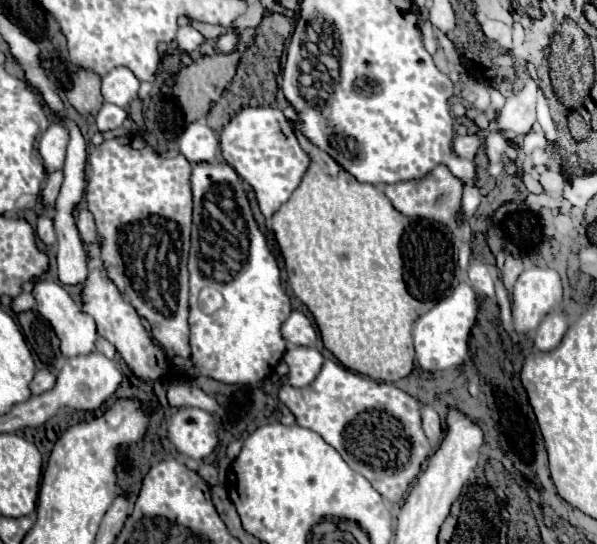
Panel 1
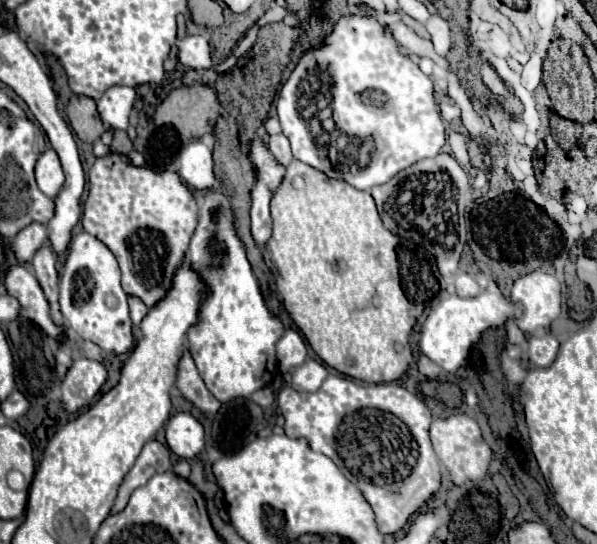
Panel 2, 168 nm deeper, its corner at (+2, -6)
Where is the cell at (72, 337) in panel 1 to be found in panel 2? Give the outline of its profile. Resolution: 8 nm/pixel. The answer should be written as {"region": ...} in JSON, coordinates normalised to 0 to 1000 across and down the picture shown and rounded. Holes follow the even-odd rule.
{"region":[[[34,485],[10,489],[7,526],[10,526],[10,537],[34,555],[34,577],[40,585],[60,592],[77,614],[90,618],[94,625],[97,625],[97,618],[107,618],[104,614],[107,607],[97,603],[84,588],[84,574],[80,574],[74,537],[70,537],[60,507],[54,504],[54,496],[47,496],[44,489],[34,489]]]}

